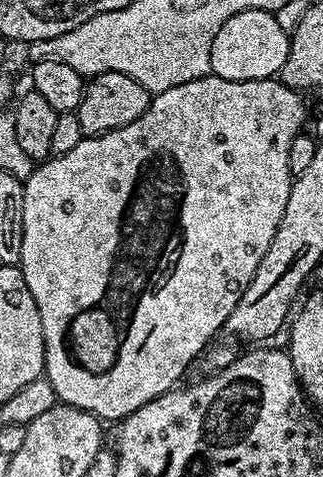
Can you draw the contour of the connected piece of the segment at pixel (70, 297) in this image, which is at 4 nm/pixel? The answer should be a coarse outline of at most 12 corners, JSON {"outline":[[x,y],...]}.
{"outline":[[199,77],[24,182],[44,373],[119,422],[223,330],[303,96]]}

